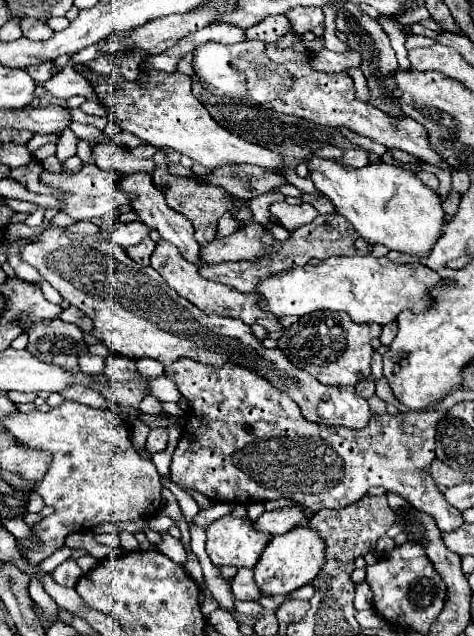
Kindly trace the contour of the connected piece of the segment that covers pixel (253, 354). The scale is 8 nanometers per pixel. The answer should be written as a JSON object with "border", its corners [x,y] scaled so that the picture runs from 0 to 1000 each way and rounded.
{"border":[[[222,346],[209,355],[209,368],[222,377],[213,377],[205,384],[188,384],[184,377],[146,371],[141,358],[108,355],[99,362],[91,362],[82,374],[61,374],[40,390],[49,412],[74,418],[82,425],[86,437],[95,443],[103,443],[129,462],[133,472],[141,472],[150,481],[175,487],[192,500],[196,528],[205,535],[213,535],[234,553],[281,563],[281,566],[323,563],[348,575],[378,566],[382,560],[411,563],[411,566],[424,566],[445,575],[466,575],[475,569],[508,569],[513,575],[559,588],[559,594],[568,601],[576,601],[576,607],[589,607],[589,613],[605,616],[631,635],[639,654],[656,664],[673,664],[686,670],[741,670],[741,673],[766,673],[778,664],[778,654],[787,648],[783,648],[774,629],[749,619],[745,607],[681,607],[669,594],[656,594],[656,588],[648,588],[643,582],[614,575],[614,569],[605,569],[605,563],[597,563],[597,553],[589,547],[576,547],[576,550],[555,547],[551,538],[530,525],[530,516],[521,509],[513,509],[496,500],[428,494],[428,487],[420,487],[395,469],[378,465],[365,453],[357,453],[331,425],[323,425],[319,418],[302,421],[302,418],[285,415],[264,399],[264,393],[234,377],[238,352],[243,352],[243,346]]]}

